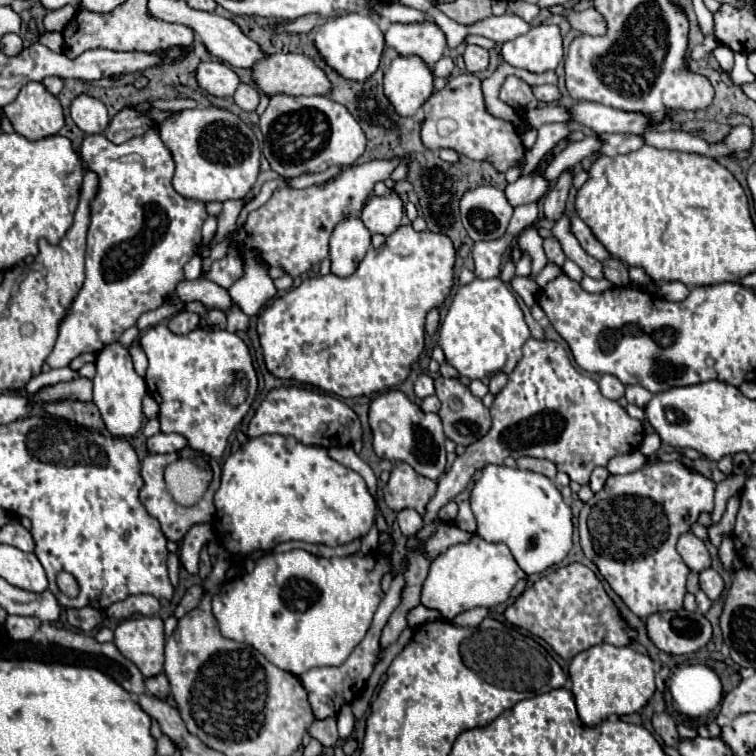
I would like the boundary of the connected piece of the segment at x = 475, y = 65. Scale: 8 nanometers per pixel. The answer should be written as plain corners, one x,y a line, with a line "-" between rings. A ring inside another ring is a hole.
466,45
464,63
466,63
468,73
480,73
480,71
486,71
488,69
490,55
488,55
486,49
482,49
478,45

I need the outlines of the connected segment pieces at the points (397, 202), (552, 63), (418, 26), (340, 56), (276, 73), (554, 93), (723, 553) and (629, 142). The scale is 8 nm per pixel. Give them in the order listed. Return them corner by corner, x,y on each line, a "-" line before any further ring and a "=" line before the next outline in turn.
392,191
390,195
384,195
384,197
372,195
366,201
360,217
372,233
390,235
392,231
396,231
400,227
400,221
404,217
402,199
396,191
=
536,25
526,35
520,35
502,47
502,57
506,63
528,69
534,73
544,73
556,69
564,55
562,35
558,25
=
394,23
386,31
386,43
400,55
418,55
430,67
446,53
446,33
434,23
=
348,13
342,17
328,19
316,31
316,47
324,61
336,69
342,77
352,81
364,81
378,69
382,49
384,49
384,33
378,29
378,23
368,13
=
278,53
268,57
266,61
258,61
254,67
254,77
258,89
262,89
266,95
276,93
288,93
288,95
330,95
332,83
328,75
314,63
314,59
298,53
=
538,85
538,87
532,87
534,95
538,101
546,101
546,103
556,103
560,99
560,91
556,85
=
724,535
720,547
718,547
718,557
722,561
722,567
726,571
732,571
732,563
734,563
734,557
736,557
736,551
734,551
734,543
728,535
=
614,133
614,135
600,135
604,145
600,149
602,155
618,155
638,151
646,141
642,135
628,135
628,133

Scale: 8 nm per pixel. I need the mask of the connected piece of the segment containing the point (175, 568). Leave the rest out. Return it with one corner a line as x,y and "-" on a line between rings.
176,553
168,555
168,571
170,571
170,581
174,587
178,587
178,571
180,571
180,559

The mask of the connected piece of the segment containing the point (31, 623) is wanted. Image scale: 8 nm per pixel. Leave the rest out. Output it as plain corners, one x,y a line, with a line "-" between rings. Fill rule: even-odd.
8,615
8,619
6,619
6,631
16,641
28,641
28,639
32,639
32,635
38,629
40,629
40,619
36,619
36,617

